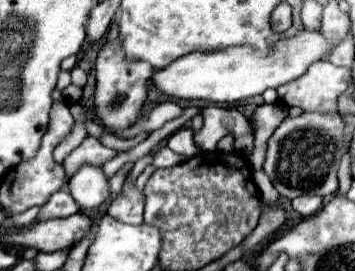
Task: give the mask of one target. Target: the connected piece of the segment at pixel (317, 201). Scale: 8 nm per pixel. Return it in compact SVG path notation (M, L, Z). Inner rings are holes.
M297 197L291 201L293 209L301 215L301 217L311 217L313 213L317 213L323 205L321 197Z

